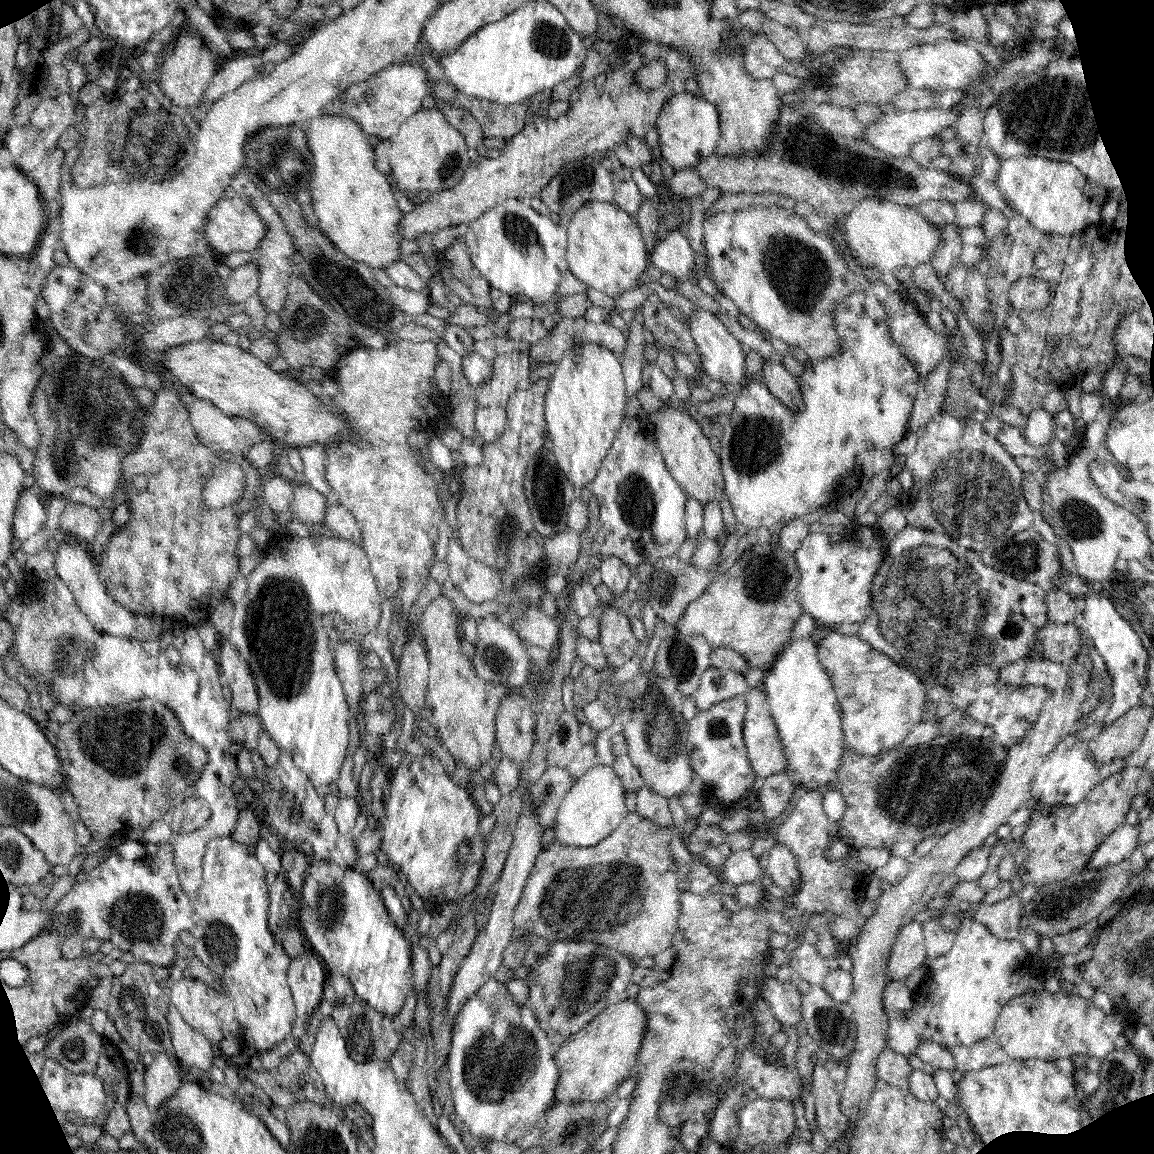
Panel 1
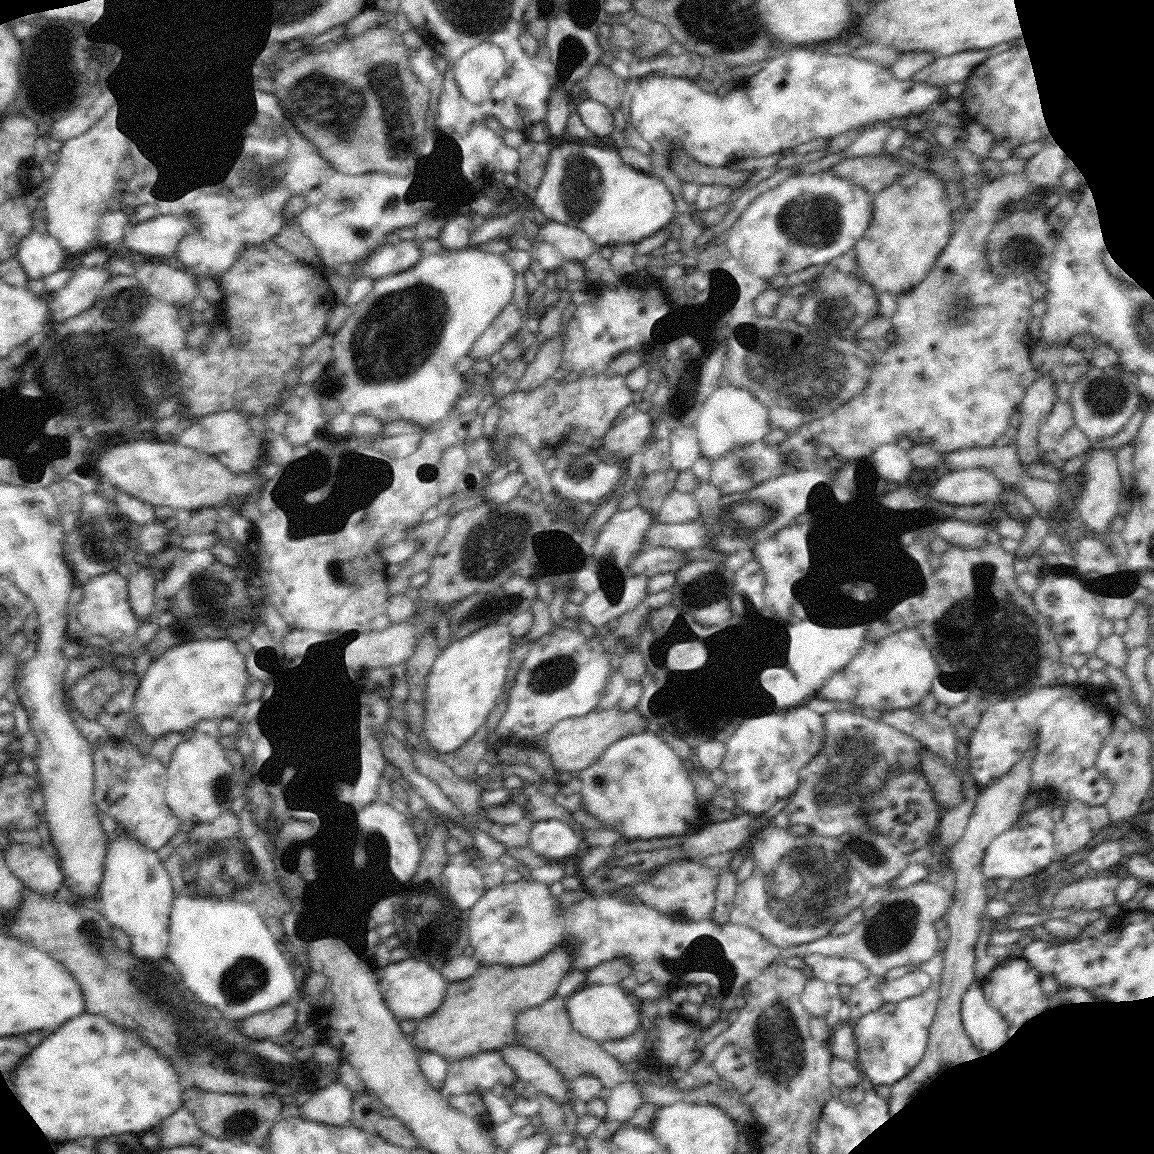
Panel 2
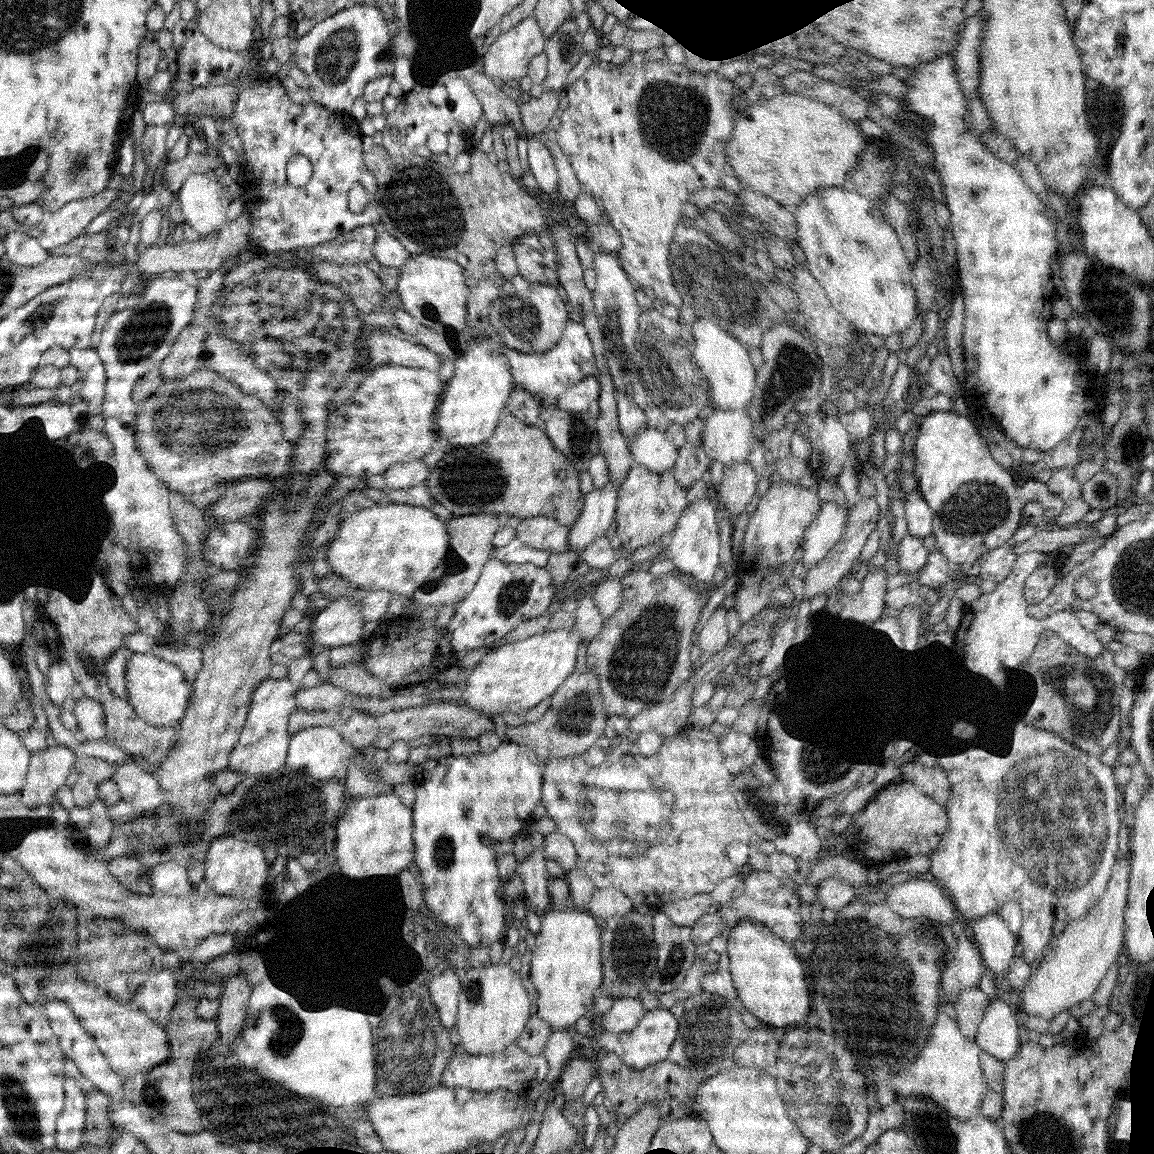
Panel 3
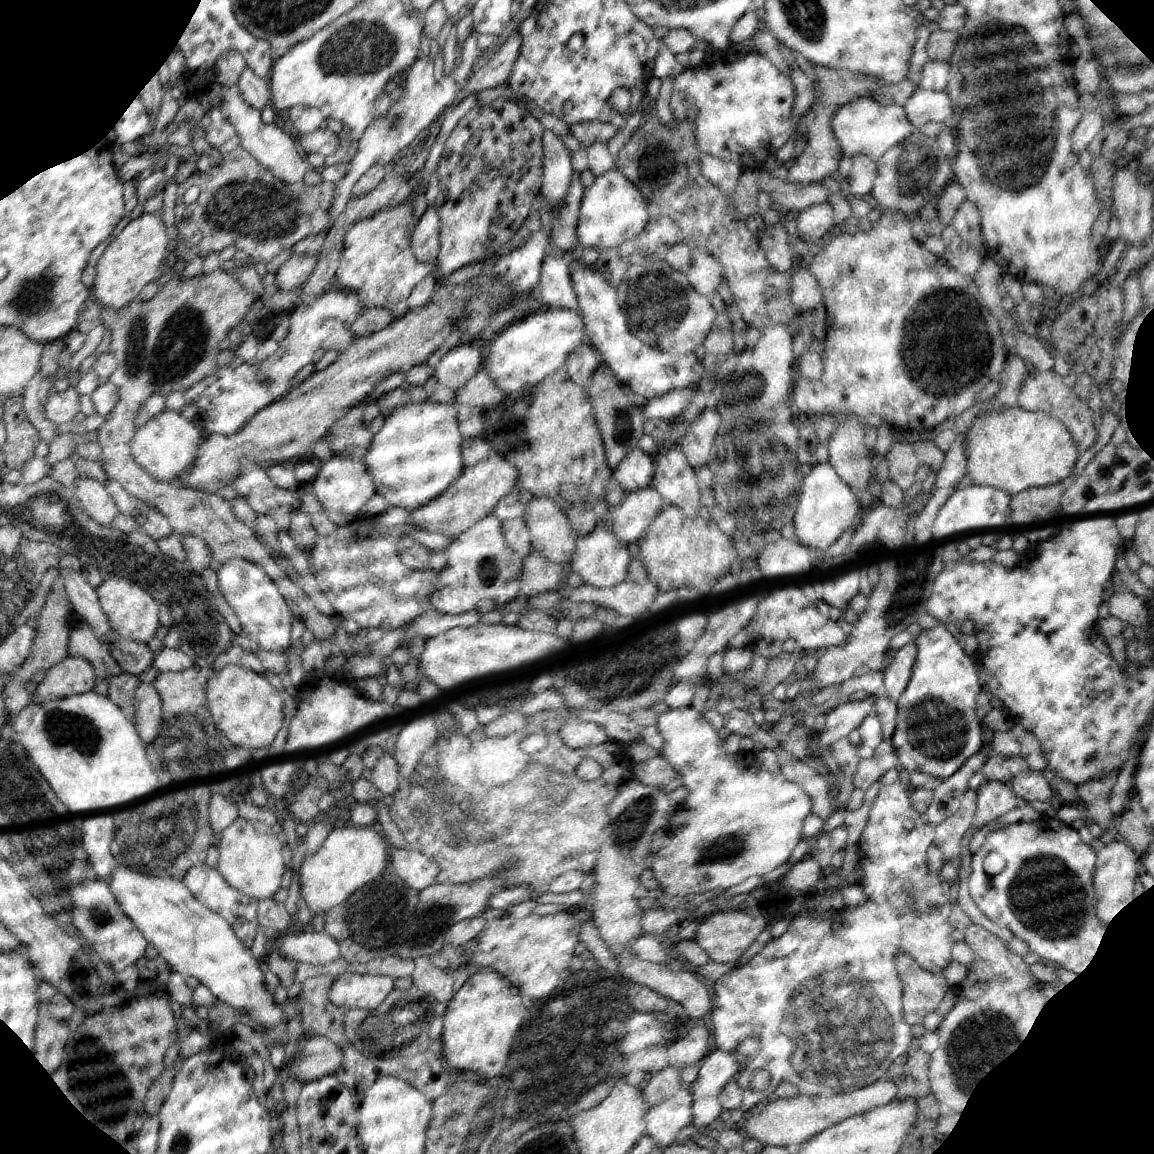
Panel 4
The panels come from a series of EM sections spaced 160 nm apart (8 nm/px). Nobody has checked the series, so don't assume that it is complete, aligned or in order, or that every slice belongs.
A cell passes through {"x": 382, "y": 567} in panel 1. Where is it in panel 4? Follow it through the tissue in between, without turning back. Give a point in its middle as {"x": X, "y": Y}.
{"x": 475, "y": 804}

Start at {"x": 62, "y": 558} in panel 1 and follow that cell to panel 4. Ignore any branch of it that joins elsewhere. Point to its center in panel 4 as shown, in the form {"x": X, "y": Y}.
{"x": 719, "y": 1068}

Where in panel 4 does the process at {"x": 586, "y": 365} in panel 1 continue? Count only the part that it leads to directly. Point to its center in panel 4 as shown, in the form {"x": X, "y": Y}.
{"x": 484, "y": 665}

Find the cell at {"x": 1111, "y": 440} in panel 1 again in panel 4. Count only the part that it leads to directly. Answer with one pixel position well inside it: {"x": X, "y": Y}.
{"x": 350, "y": 64}

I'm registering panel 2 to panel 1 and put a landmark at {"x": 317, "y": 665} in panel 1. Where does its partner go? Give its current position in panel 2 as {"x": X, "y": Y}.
{"x": 450, "y": 330}

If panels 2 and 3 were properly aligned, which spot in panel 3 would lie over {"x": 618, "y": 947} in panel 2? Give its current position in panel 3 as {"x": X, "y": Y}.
{"x": 196, "y": 632}

